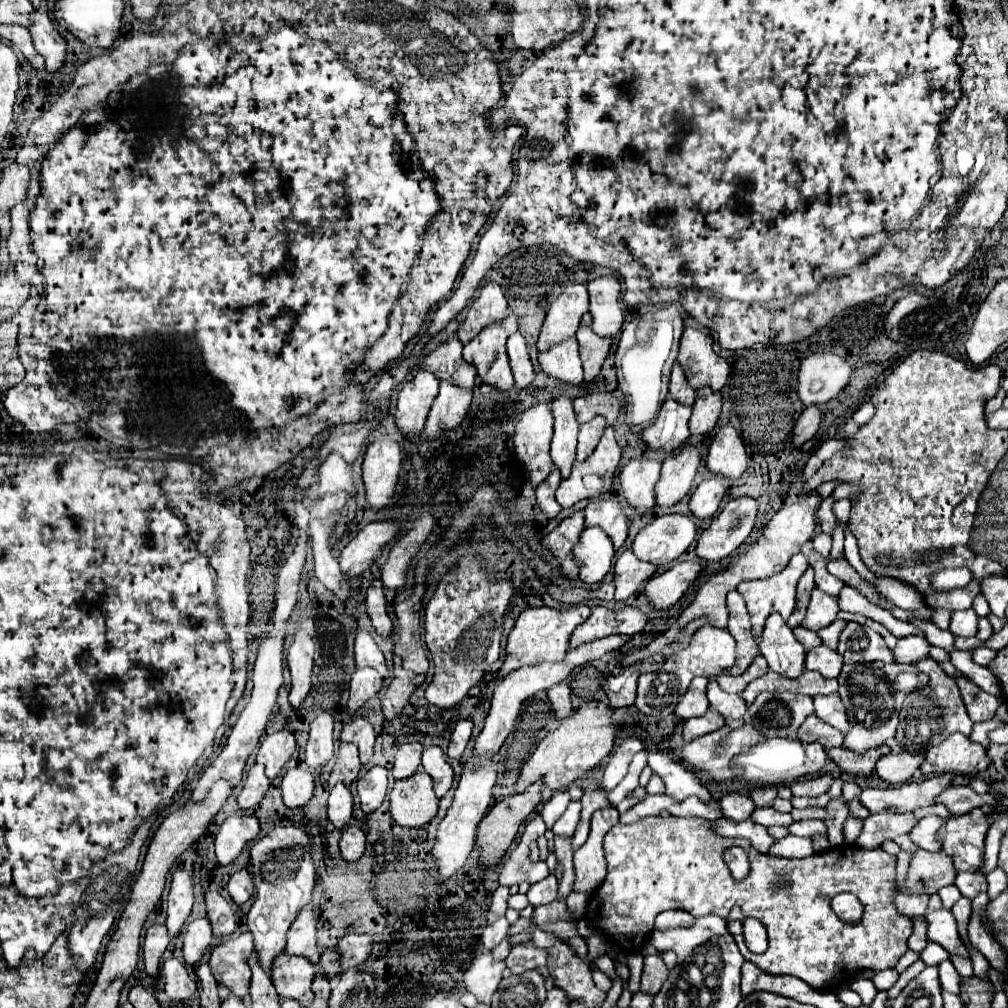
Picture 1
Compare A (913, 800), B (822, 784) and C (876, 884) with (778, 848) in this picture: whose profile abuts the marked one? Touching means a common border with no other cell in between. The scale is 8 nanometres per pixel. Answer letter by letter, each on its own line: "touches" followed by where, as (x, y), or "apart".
A: apart
B: apart
C: touches (790, 858)

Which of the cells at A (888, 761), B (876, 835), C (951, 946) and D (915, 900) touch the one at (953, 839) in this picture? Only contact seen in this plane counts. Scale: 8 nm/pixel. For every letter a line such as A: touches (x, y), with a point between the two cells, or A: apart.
A: apart
B: apart
C: apart
D: apart

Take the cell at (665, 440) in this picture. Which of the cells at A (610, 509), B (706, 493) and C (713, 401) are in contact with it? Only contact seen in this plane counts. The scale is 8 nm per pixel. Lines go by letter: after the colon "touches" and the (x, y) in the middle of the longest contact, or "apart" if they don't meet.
A: apart
B: apart
C: touches (689, 419)

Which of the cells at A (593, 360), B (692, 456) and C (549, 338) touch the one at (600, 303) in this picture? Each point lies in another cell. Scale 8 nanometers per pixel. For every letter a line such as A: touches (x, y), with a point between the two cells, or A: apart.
A: touches (594, 330)
B: apart
C: touches (588, 297)

